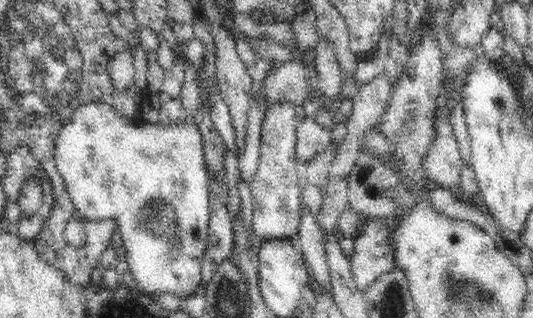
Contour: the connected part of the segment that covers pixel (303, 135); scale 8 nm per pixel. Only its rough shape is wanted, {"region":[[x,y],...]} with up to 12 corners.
{"region":[[304,117],[296,128],[296,158],[309,163],[326,150],[331,131]]}

